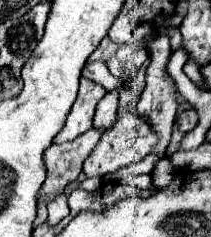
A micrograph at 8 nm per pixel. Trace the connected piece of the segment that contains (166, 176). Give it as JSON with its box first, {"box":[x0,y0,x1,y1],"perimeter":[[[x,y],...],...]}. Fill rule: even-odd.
{"box":[152,157,174,187],"perimeter":[[[168,157],[160,159],[160,163],[156,163],[156,167],[154,167],[154,171],[152,171],[152,177],[154,177],[154,185],[156,185],[156,187],[164,187],[166,183],[172,181],[172,177],[174,177],[174,167],[170,165]]]}

